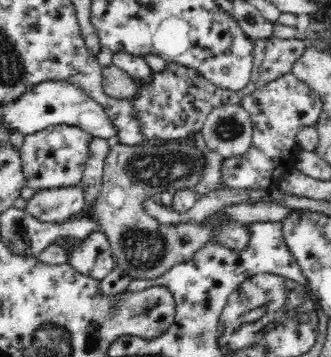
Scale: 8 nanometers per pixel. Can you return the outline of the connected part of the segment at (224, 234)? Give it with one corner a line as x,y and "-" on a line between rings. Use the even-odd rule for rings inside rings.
219,210
215,215
210,215
209,219
200,224
209,225
212,230
212,238
209,242
219,244
232,252
243,252
251,244
251,227
244,222
229,221
227,215
223,215
223,210

